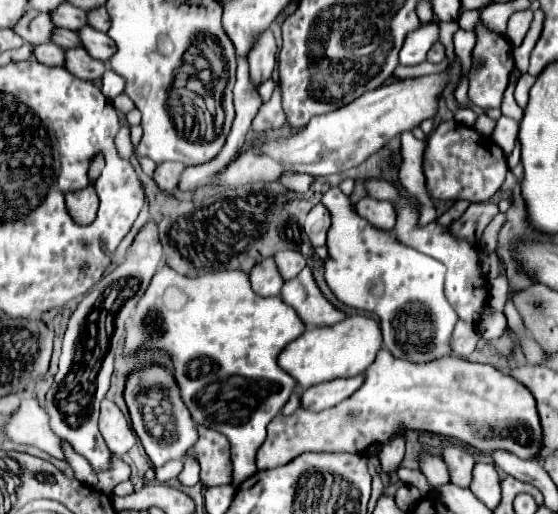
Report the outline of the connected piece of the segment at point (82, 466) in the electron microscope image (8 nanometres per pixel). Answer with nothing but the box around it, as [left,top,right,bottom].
[64,442,98,486]

